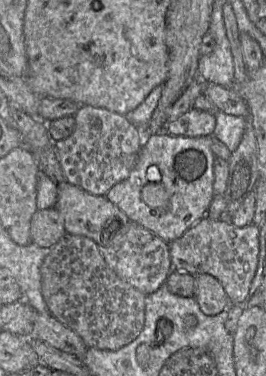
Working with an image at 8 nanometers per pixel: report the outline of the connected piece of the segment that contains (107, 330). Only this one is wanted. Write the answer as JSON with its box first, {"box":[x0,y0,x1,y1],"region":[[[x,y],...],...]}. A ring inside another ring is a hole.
{"box":[40,234,146,351],"region":[[[64,234],[46,251],[40,273],[41,292],[48,312],[75,332],[88,348],[116,351],[134,341],[141,333],[146,295],[109,268],[93,240]]]}

